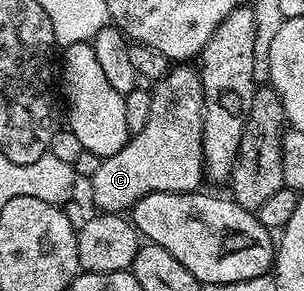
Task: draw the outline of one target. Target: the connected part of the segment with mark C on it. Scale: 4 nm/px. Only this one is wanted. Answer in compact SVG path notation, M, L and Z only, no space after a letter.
M176 65L172 72L165 79L160 79L156 83L156 87L151 88L150 94L156 98L156 111L160 111L160 119L164 119L164 115L168 115L168 123L152 123L152 127L146 127L141 131L137 131L140 137L140 143L176 143L176 155L132 155L132 147L126 145L118 153L113 155L105 155L99 160L100 163L96 167L96 172L92 175L92 199L97 203L99 210L104 213L124 213L133 208L135 204L146 194L152 194L155 191L167 192L195 192L201 185L200 179L205 178L204 174L204 154L202 153L202 117L204 116L204 94L202 93L202 85L200 84L200 72L192 65Z

